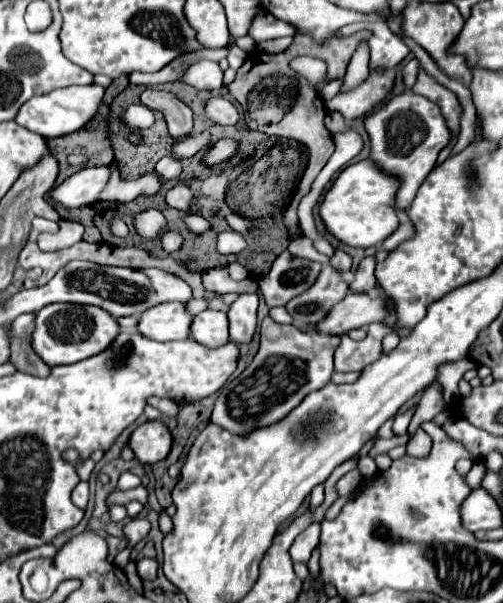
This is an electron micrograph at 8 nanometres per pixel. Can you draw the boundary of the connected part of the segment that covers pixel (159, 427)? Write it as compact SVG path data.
M145 421L129 437L129 447L141 463L157 463L171 451L171 433L163 421Z

